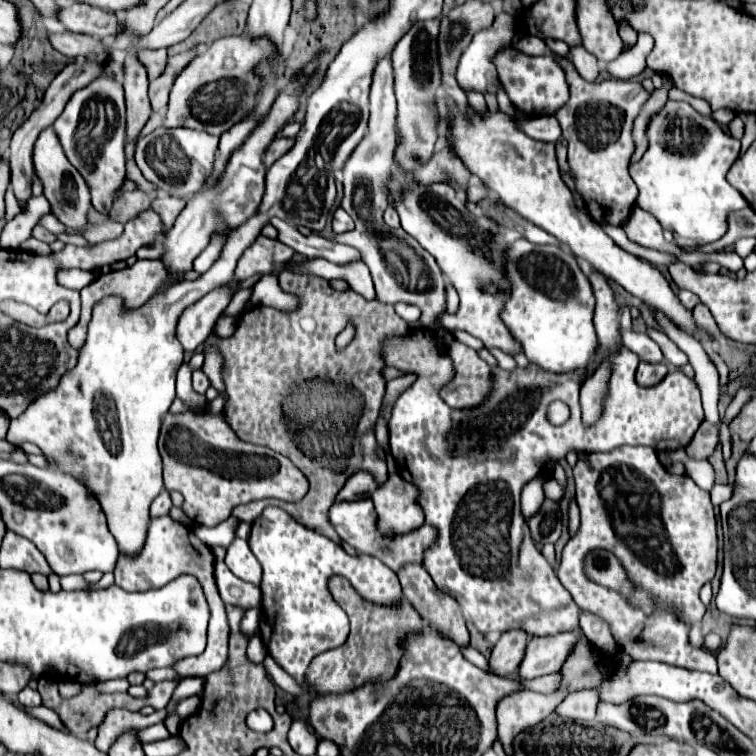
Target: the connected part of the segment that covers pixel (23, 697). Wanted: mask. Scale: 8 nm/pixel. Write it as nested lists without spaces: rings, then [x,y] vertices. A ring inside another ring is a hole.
[[[23,688],[17,696],[17,700],[23,704],[23,706],[41,706],[41,696],[35,688]]]

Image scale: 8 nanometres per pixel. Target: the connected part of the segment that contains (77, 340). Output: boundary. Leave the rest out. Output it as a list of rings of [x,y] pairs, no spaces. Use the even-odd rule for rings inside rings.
[[[137,260],[133,266],[127,266],[123,270],[111,270],[109,274],[95,278],[89,286],[85,286],[81,290],[81,318],[69,330],[69,336],[67,336],[69,344],[73,348],[83,346],[85,336],[87,336],[87,324],[91,320],[91,310],[93,310],[93,304],[97,300],[101,300],[103,296],[109,296],[109,294],[119,294],[119,296],[123,296],[127,308],[139,308],[141,304],[145,304],[157,292],[157,288],[161,288],[161,280],[165,280],[165,266],[161,264],[161,260]]]

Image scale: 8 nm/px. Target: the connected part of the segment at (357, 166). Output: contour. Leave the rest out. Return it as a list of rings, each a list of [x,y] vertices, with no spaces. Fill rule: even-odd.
[[[389,56],[379,60],[373,84],[371,84],[371,98],[369,98],[369,128],[365,140],[357,144],[353,156],[345,162],[343,168],[343,200],[341,208],[355,220],[355,228],[351,232],[335,236],[337,242],[349,244],[361,252],[363,262],[369,266],[371,276],[375,280],[377,300],[387,304],[407,302],[419,308],[431,308],[429,302],[437,300],[437,308],[447,306],[445,296],[445,276],[439,270],[435,258],[423,250],[417,240],[413,240],[403,228],[389,228],[383,222],[383,212],[389,202],[389,178],[393,172],[393,152],[395,152],[395,114],[397,102],[393,94],[393,70]],[[355,188],[367,188],[367,196],[363,202],[355,204]],[[441,300],[441,302],[439,302]]]

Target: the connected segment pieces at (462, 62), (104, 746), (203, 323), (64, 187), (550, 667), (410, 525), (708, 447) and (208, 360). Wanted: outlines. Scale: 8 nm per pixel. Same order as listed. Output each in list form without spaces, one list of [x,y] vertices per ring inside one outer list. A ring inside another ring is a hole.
[[[501,12],[501,14],[495,16],[495,22],[493,22],[489,28],[481,30],[481,32],[477,32],[477,34],[473,36],[471,44],[467,46],[467,50],[465,50],[465,52],[461,54],[461,58],[459,58],[459,66],[457,66],[457,74],[455,74],[461,90],[465,90],[465,92],[481,92],[481,94],[487,94],[487,92],[497,94],[499,80],[497,80],[497,70],[495,70],[495,66],[491,64],[491,58],[493,58],[501,48],[505,48],[505,46],[511,44],[513,34],[515,34],[515,20],[513,20],[509,14]]]
[[[113,708],[113,712],[107,712],[105,720],[99,724],[99,736],[95,740],[95,746],[101,748],[101,752],[107,752],[121,732],[129,728],[147,728],[155,722],[163,722],[165,714],[165,710],[157,710],[151,716],[145,716],[141,712],[135,714],[125,708]]]
[[[221,286],[203,296],[199,302],[189,306],[177,324],[177,338],[187,352],[195,352],[205,338],[211,334],[217,316],[227,308],[235,290],[231,286]]]
[[[45,128],[39,136],[39,140],[35,142],[33,162],[35,162],[35,174],[43,186],[43,196],[51,204],[51,214],[65,228],[75,228],[75,230],[83,228],[87,224],[87,212],[91,210],[91,196],[89,196],[89,190],[87,190],[81,174],[65,158],[63,148],[57,142],[57,134],[53,132],[53,128]]]
[[[577,632],[551,636],[551,638],[529,638],[525,656],[519,664],[519,676],[531,680],[561,670],[565,658],[573,650],[575,640],[577,640]]]
[[[397,472],[389,474],[389,480],[385,480],[385,484],[381,484],[375,492],[373,492],[373,504],[379,516],[379,524],[385,532],[391,534],[405,534],[409,530],[415,530],[423,524],[425,514],[421,512],[421,504],[417,504],[419,500],[419,488],[415,484],[409,484],[407,480],[403,480]]]
[[[705,420],[705,422],[699,426],[693,442],[685,448],[685,452],[687,452],[689,458],[707,460],[707,458],[713,454],[717,442],[719,442],[719,428],[717,428],[715,424],[711,424],[711,422]]]
[[[209,346],[209,348],[205,350],[205,364],[203,364],[203,372],[209,376],[211,386],[215,386],[217,390],[223,392],[225,386],[223,386],[223,378],[221,378],[221,368],[223,368],[223,358],[221,358],[219,350],[213,348],[213,346]]]

